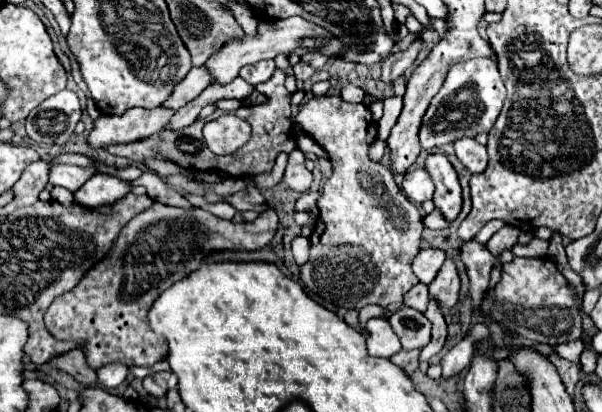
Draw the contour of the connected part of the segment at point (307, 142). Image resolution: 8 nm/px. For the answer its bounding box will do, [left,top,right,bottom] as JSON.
[296,135,328,158]

